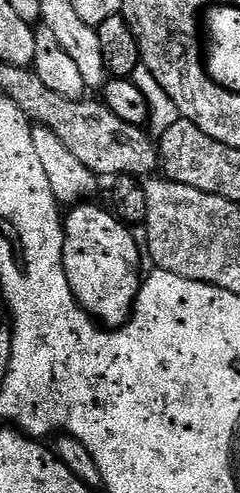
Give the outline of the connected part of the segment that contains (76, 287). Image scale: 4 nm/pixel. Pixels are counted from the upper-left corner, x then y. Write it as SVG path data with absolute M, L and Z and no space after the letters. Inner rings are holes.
M85 201L73 206L63 216L64 272L66 281L88 315L108 329L123 327L132 318L140 292L142 247L136 244L129 228L116 218L107 206L95 207Z

